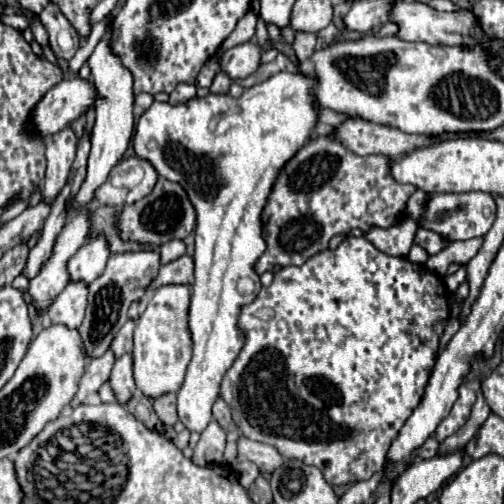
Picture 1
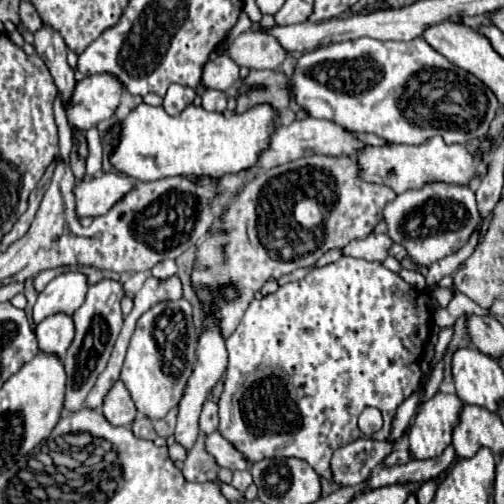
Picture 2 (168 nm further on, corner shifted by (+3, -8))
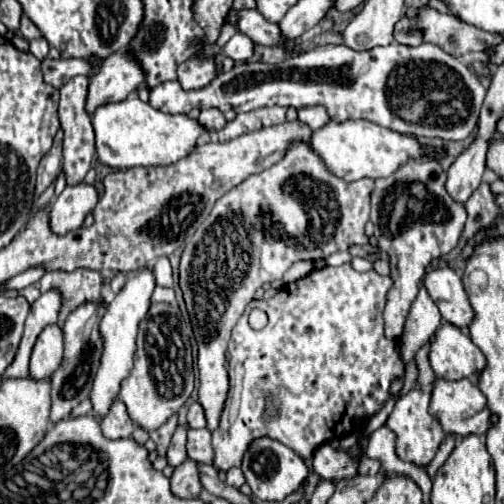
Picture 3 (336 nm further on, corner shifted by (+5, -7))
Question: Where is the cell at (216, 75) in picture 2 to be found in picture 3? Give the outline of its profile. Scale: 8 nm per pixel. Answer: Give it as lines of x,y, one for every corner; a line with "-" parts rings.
189,59
183,61
177,67
177,81
183,89
203,89
205,85
211,83
211,79
215,79
215,65
213,59
209,61
201,61
201,59

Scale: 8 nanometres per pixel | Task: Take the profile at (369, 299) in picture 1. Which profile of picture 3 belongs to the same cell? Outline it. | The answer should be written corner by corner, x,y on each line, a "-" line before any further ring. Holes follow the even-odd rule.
345,263
341,267
315,269
307,277
303,277
299,281
293,281
293,283
285,285
283,289
279,289
279,293
275,297
263,299
263,301
253,301
253,303
247,305
247,309
241,315
239,323
233,327
229,349
227,349
229,351
229,381
231,381
231,389
229,389
229,395
227,395
227,401
225,401
221,423
213,431
213,441
211,441
213,443
213,467
217,471
227,471
231,467
239,467
243,451
247,451
251,439
257,439
257,437
263,437
263,435
271,435
273,439
279,439
281,443
285,443
287,447
291,447
299,457
311,459
313,451
319,445
329,443
333,439
339,439
339,435
345,435
347,431
357,429
357,425
361,423
361,417
371,417
371,415
375,415
383,407
383,403
389,397
389,385
391,385
391,381
395,377
403,375
403,371
405,371
405,365
403,365
403,361
399,357
399,345
397,345
397,341
389,341
383,335
383,307
385,307
385,295
387,295
389,289
391,289
391,279
389,277
383,277
383,275
379,275
373,269
365,271
365,273
359,273
349,263
-
255,307
263,309
267,313
267,317
269,317
267,325
261,331
251,329
249,321
247,321
251,309
255,309

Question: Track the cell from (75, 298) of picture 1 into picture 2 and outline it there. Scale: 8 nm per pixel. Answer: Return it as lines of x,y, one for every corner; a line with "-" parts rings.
53,314
47,316
43,322
37,324
37,342
39,350
43,352
53,352
55,356
65,356
73,336
75,336
75,324
71,314

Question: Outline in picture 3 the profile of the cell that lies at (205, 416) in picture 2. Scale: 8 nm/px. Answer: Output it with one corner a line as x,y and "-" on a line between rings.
191,403
191,405
189,405
189,411
187,411
187,425
189,425
191,429
205,427
203,407
199,407
199,403

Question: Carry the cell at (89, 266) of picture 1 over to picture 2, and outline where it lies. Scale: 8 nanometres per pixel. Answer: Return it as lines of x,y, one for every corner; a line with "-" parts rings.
75,270
59,274
39,294
37,304
33,308
33,320
41,322
45,316
51,316
53,312
73,314
85,302
87,290
89,290
89,280
83,272

